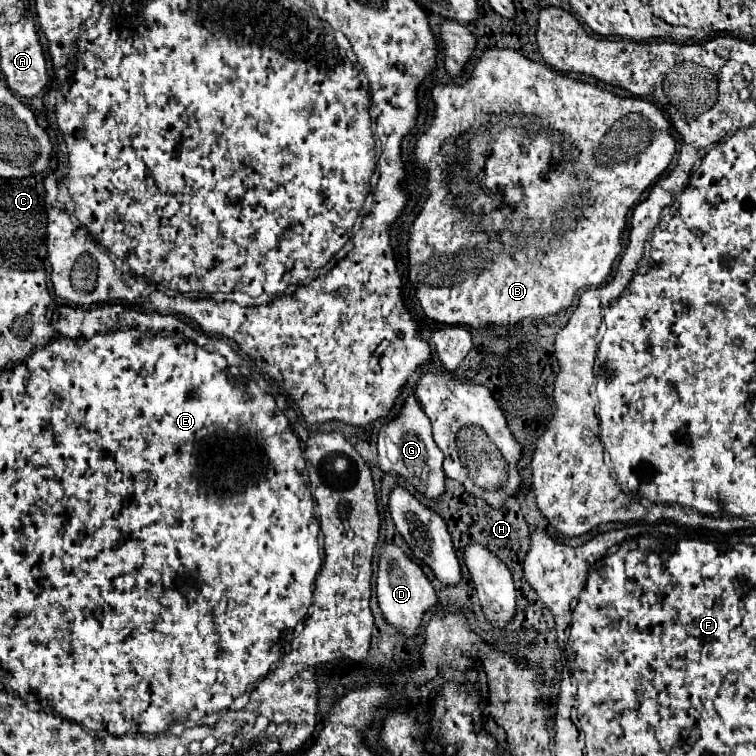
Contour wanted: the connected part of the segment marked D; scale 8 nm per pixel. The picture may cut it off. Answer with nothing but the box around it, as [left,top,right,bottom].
[376,542,436,636]

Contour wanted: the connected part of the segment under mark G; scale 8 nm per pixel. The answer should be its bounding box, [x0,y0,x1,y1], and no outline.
[376,394,444,498]

